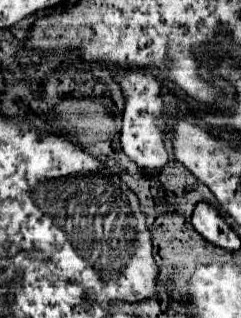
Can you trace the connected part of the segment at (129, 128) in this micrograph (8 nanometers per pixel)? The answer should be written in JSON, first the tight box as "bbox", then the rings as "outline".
{"bbox":[112,71,168,169],"outline":[[[120,71],[112,77],[124,95],[126,107],[124,107],[124,121],[122,121],[122,149],[124,153],[138,163],[142,169],[160,169],[168,163],[168,153],[164,145],[164,137],[156,125],[156,121],[162,117],[162,97],[160,87],[162,83],[146,71]]]}

